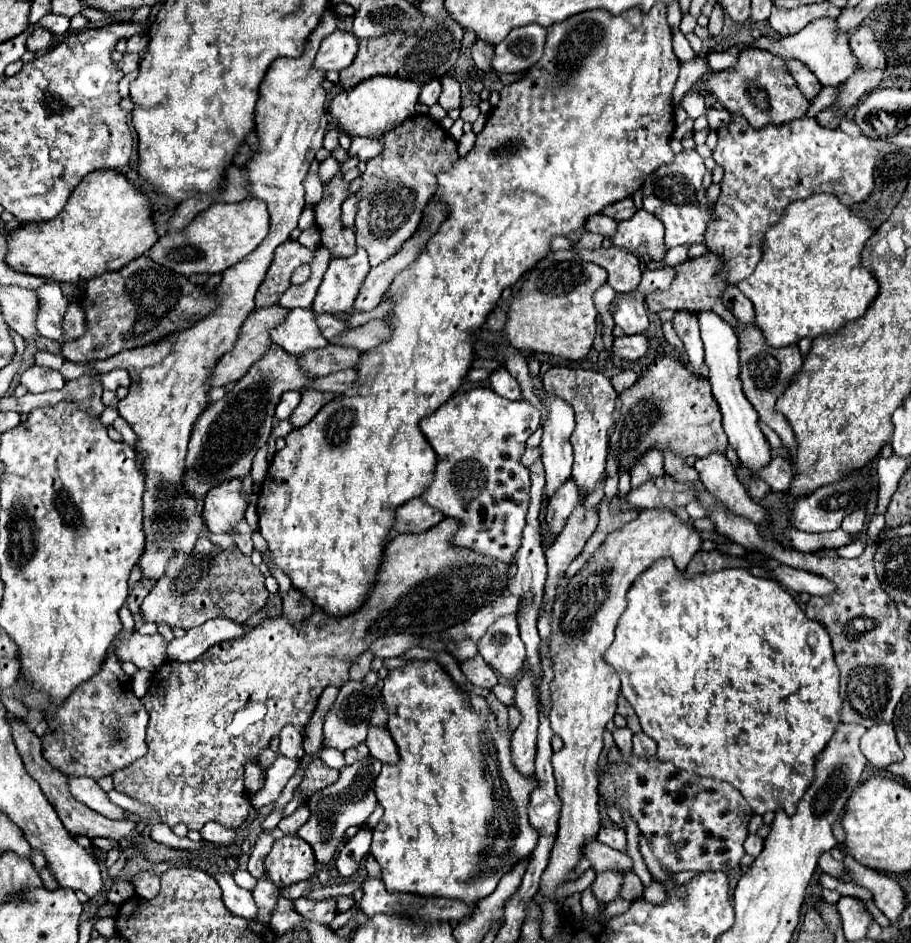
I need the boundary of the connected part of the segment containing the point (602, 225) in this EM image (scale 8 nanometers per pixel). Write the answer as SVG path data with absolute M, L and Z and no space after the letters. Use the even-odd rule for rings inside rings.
M596 213L596 215L590 215L590 217L586 219L584 229L586 229L586 231L592 231L592 233L600 233L600 235L604 235L604 237L610 237L612 231L616 231L616 225L618 225L616 221L608 219L608 217L600 215L600 213Z

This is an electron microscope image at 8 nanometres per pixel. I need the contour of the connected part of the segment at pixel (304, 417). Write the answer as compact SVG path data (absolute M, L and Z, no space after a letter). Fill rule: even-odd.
M304 391L302 401L296 407L296 411L290 415L290 421L296 427L304 427L328 401L332 401L336 395L334 393L324 393L324 391Z

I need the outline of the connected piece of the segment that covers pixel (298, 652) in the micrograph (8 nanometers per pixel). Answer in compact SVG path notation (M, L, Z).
M446 517L430 531L394 537L386 547L378 583L372 589L370 599L366 599L366 603L352 615L334 619L316 609L302 627L290 625L286 617L264 619L250 629L244 639L218 643L192 663L166 661L156 669L154 687L142 697L150 715L146 733L148 753L112 773L114 789L150 805L168 827L184 823L190 831L200 831L208 821L216 821L224 827L238 829L252 809L250 799L246 799L244 765L256 763L260 751L270 745L272 737L280 735L284 725L304 729L324 687L342 687L350 679L348 671L352 661L368 651L376 639L392 633L432 635L446 631L448 627L470 619L480 607L496 601L496 593L504 593L514 567L500 559L456 547L452 537L458 527L460 523L454 517Z

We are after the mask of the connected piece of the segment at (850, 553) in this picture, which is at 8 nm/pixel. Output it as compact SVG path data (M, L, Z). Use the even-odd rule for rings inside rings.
M860 533L859 539L853 541L848 545L840 547L839 549L836 549L836 552L840 557L843 558L856 558L862 554L862 551L864 551L867 540L868 539L866 533Z

